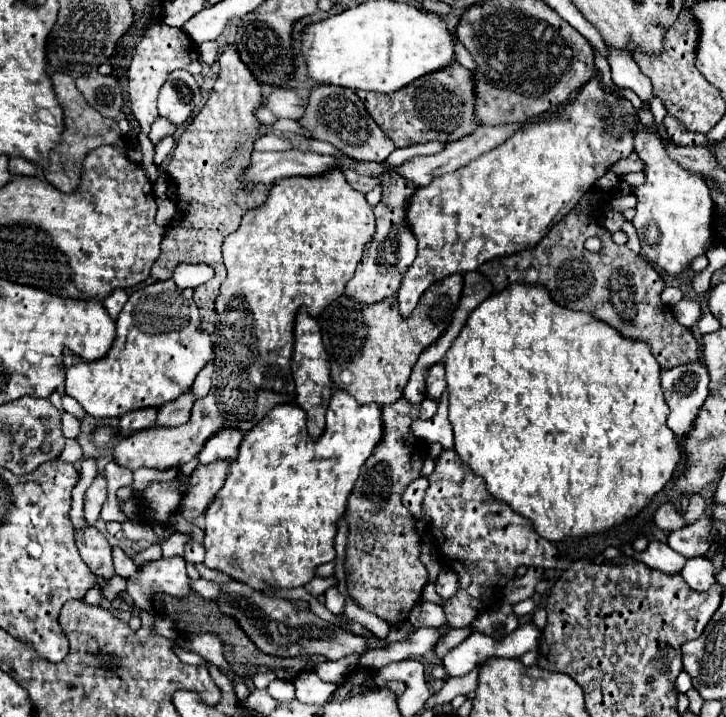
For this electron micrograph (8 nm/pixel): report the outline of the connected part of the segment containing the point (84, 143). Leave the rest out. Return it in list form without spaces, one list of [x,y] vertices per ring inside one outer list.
[[[56,73],[56,75],[52,75],[52,81],[54,81],[54,91],[62,103],[62,109],[64,109],[66,131],[62,135],[62,143],[50,153],[50,165],[48,165],[48,169],[44,169],[44,177],[58,191],[70,193],[70,191],[78,189],[80,175],[82,175],[82,159],[86,157],[86,153],[90,153],[102,145],[116,145],[124,135],[122,135],[122,131],[114,119],[98,115],[98,111],[94,111],[82,99],[82,93],[78,91],[78,87],[70,75]]]

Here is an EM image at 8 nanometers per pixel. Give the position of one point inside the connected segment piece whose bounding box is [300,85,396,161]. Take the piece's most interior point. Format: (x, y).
(336, 115)

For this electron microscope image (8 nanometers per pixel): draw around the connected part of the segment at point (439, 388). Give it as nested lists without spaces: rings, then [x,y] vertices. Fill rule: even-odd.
[[[436,363],[430,373],[428,373],[428,379],[426,379],[426,391],[434,397],[434,399],[440,399],[442,391],[446,389],[446,373],[444,373],[444,365],[442,363]]]

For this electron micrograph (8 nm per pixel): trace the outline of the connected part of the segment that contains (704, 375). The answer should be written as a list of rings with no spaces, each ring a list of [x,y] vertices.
[[[696,361],[674,369],[664,369],[660,373],[660,381],[666,405],[670,407],[668,427],[678,441],[684,441],[698,415],[698,409],[708,397],[708,371]]]

